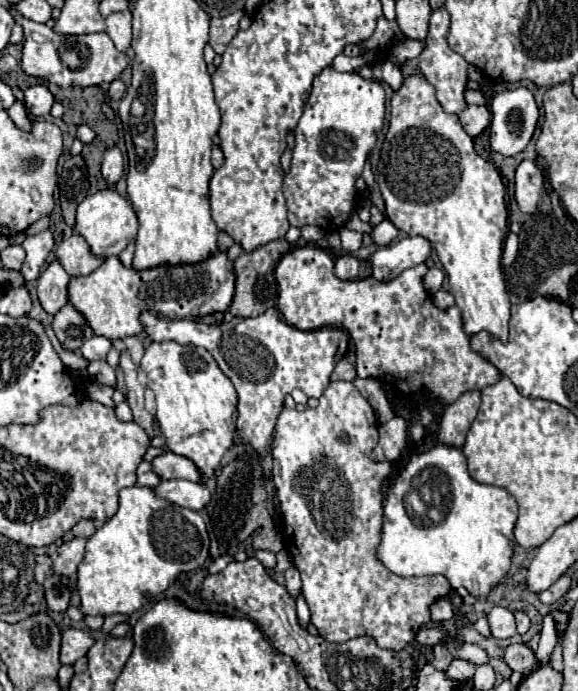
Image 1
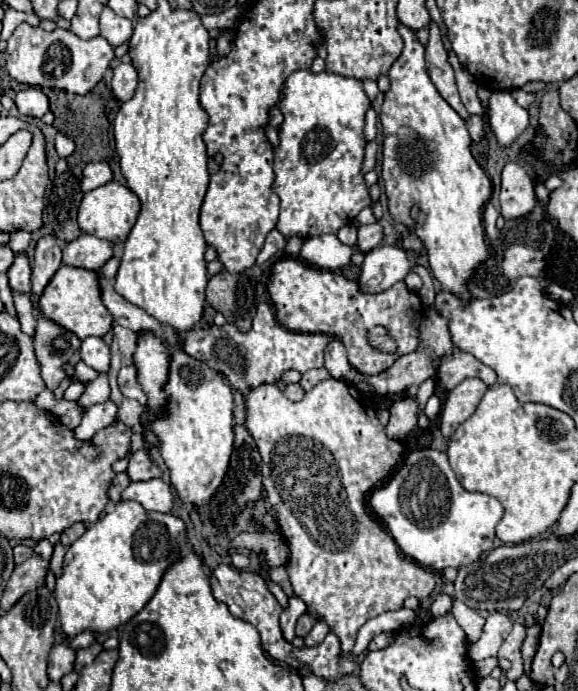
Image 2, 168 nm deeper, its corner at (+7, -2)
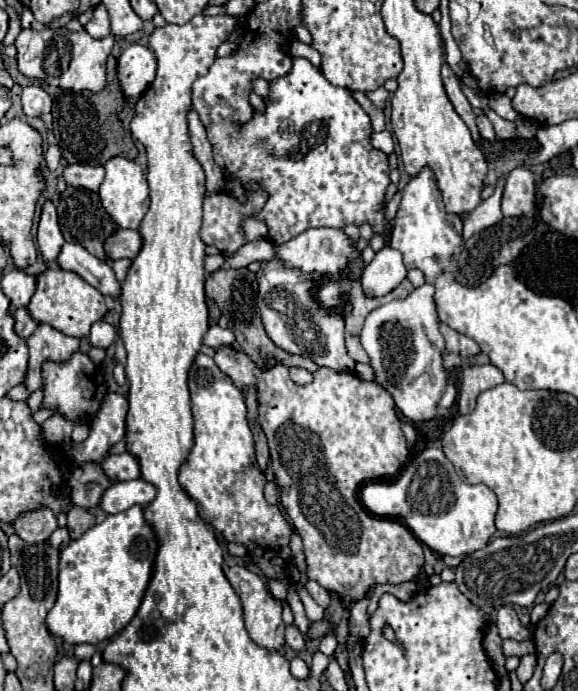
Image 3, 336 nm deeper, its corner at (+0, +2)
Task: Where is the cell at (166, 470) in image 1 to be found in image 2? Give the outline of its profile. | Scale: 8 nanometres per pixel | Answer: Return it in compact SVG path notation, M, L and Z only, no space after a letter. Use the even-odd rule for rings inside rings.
M138 449L138 451L134 451L126 473L132 481L148 481L148 479L160 477L162 469L152 461L152 457L148 455L146 449Z

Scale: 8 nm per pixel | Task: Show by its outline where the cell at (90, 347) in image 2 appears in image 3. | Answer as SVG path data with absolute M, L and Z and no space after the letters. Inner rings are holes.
M97 321L91 325L91 335L89 335L91 343L95 347L109 347L115 341L115 327L109 325L107 321Z

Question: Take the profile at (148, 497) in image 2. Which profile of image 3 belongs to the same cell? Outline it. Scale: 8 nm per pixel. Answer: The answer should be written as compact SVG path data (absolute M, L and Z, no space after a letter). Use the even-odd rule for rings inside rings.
M133 479L133 481L115 481L109 485L99 499L99 509L115 515L121 513L133 505L149 505L155 499L155 487L145 483L143 479Z

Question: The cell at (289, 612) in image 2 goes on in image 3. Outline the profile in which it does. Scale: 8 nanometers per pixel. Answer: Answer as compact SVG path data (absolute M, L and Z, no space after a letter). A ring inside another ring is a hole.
M289 625L285 631L285 643L287 647L291 647L293 651L301 651L305 647L305 639L299 633L299 629L295 629L295 625Z

